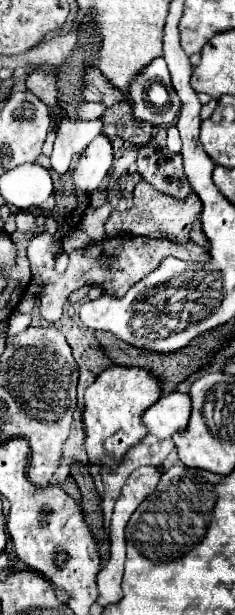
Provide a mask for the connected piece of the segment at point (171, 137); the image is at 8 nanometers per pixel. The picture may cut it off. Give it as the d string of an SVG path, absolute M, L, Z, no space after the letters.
M173 125L167 129L167 148L172 153L179 153L182 146L179 132L177 130L170 130L170 128L175 127Z

